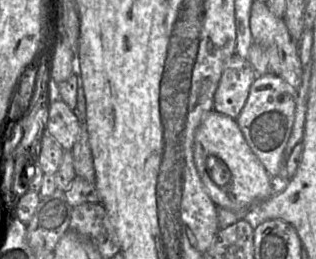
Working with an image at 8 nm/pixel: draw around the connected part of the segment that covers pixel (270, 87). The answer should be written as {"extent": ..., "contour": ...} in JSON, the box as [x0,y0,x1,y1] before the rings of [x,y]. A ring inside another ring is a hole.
{"extent":[237,73,297,188],"contour":[[[273,73],[258,75],[237,118],[248,145],[274,180],[274,188],[289,180],[285,177],[284,152],[294,124],[296,96],[297,92],[280,76]]]}

